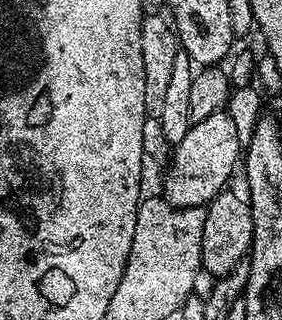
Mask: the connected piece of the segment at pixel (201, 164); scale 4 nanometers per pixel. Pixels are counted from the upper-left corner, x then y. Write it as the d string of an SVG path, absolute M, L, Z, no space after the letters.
M214 112L201 122L191 125L188 134L174 147L162 195L174 208L198 208L226 189L226 184L241 160L243 145L227 112Z

